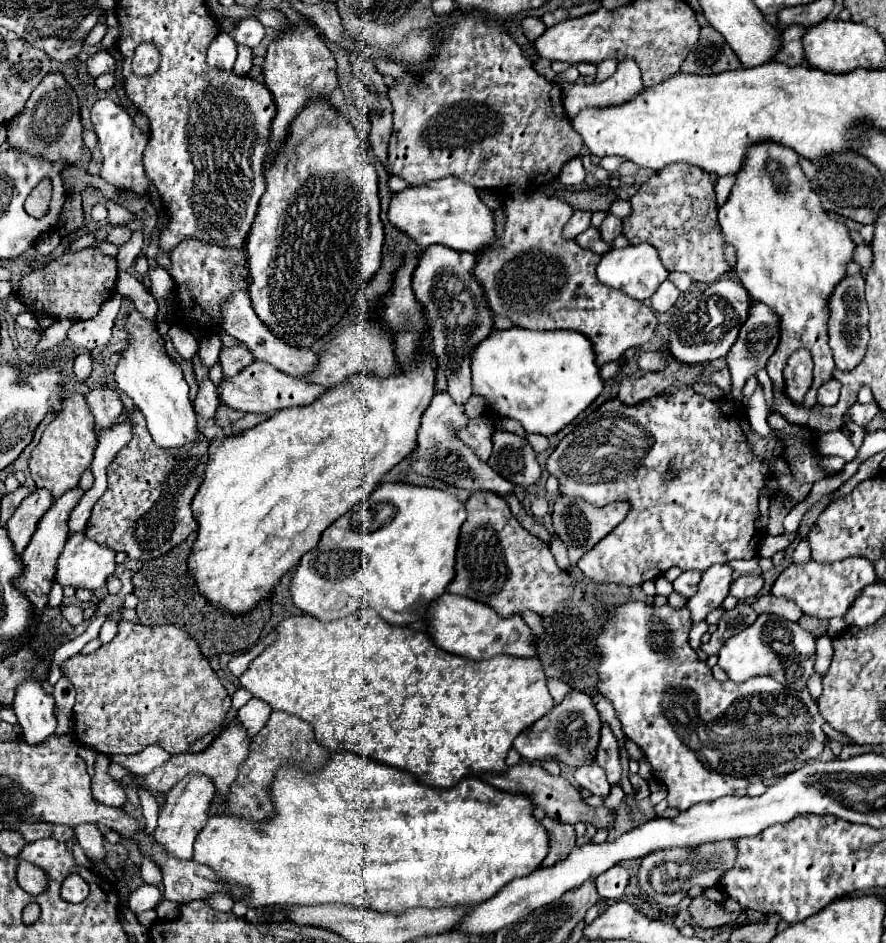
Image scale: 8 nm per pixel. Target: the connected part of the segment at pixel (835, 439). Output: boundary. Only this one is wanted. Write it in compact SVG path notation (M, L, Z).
M830 431L830 433L822 433L818 443L816 443L816 451L824 457L830 455L838 455L846 461L852 461L858 453L858 449L850 443L850 439L842 433L842 431Z

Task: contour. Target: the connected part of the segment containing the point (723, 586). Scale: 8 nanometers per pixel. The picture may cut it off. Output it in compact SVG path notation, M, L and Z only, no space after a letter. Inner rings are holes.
M712 565L698 585L698 591L686 601L692 623L700 623L716 609L728 595L732 583L732 569L728 565Z

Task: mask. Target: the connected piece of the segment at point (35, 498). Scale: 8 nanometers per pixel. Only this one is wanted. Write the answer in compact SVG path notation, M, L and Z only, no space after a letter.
M36 487L16 509L16 513L6 523L6 529L10 533L10 539L14 543L16 553L22 553L36 531L36 523L42 519L46 509L52 505L52 493L46 489Z

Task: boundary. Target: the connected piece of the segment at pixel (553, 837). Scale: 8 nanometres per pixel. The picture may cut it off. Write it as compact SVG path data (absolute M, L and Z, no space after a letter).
M542 819L540 823L546 827L550 837L550 849L546 859L542 861L542 867L552 867L554 863L562 861L570 853L570 849L576 845L576 833L572 825L566 825L554 819Z

